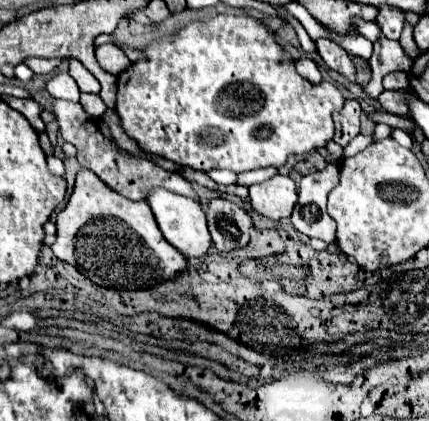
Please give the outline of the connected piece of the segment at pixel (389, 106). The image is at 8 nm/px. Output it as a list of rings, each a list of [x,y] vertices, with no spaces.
[[[382,91],[378,95],[378,101],[382,105],[382,109],[390,111],[390,113],[396,113],[396,115],[406,115],[408,117],[408,109],[400,97],[398,91]]]

